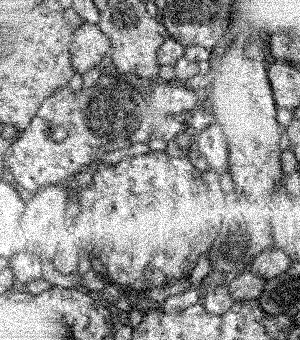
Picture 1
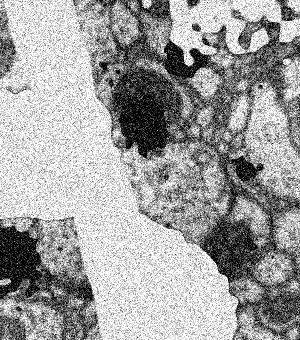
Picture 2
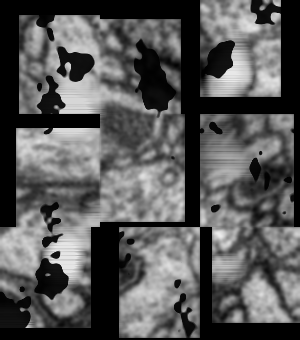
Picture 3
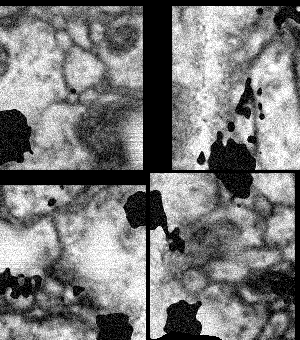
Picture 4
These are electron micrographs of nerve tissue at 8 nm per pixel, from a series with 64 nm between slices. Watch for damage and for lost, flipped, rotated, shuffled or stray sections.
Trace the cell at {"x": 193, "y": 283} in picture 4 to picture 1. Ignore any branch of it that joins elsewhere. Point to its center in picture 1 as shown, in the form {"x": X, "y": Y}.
{"x": 218, "y": 302}

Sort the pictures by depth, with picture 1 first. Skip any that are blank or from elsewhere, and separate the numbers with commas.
1, 4, 3, 2

